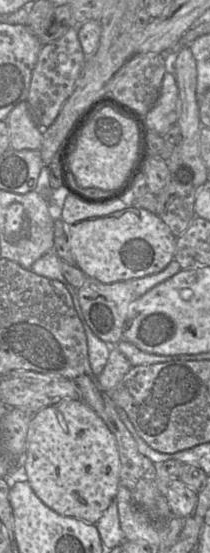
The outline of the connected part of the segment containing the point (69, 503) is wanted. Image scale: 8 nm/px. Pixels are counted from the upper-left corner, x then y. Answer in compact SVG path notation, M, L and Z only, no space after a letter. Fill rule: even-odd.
M64 399L42 408L34 415L32 415L28 427L25 454L22 459L22 465L20 465L20 467L16 470L18 473L22 474L23 468L25 470L27 482L29 483L30 487L32 488L36 496L47 507L49 507L59 515L82 520L88 524L96 524L98 522L98 520L103 516L110 504L115 500L118 488L120 486L121 463L115 436L109 430L105 422L100 418L100 416L81 399Z

